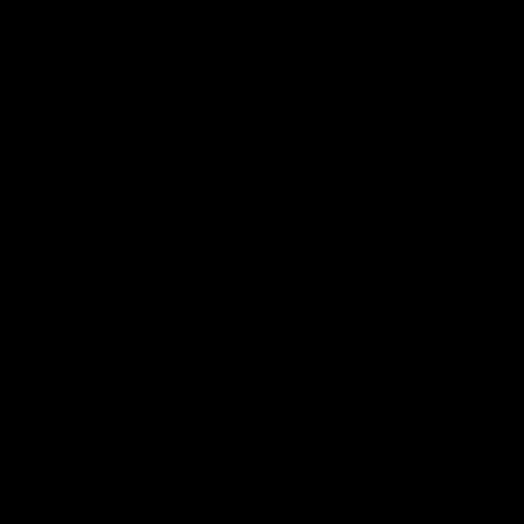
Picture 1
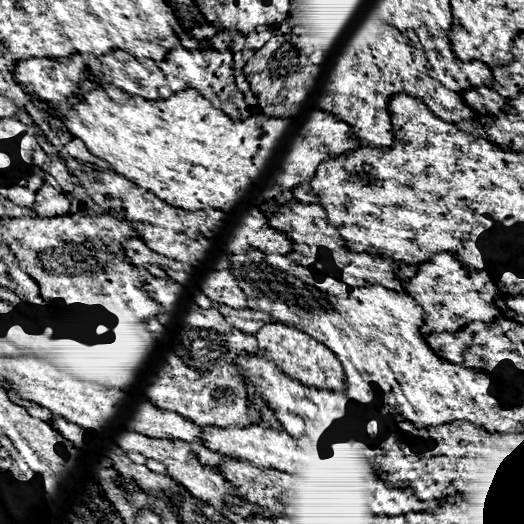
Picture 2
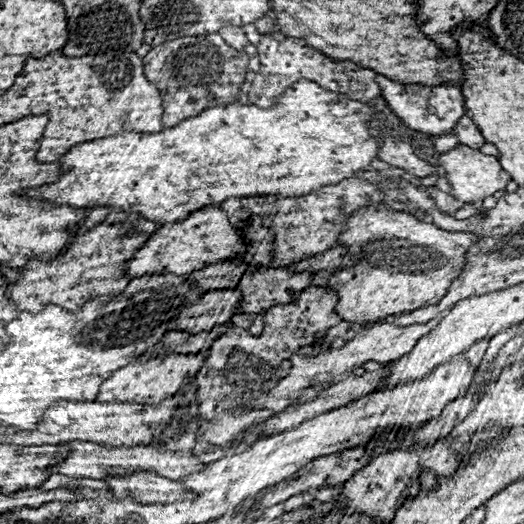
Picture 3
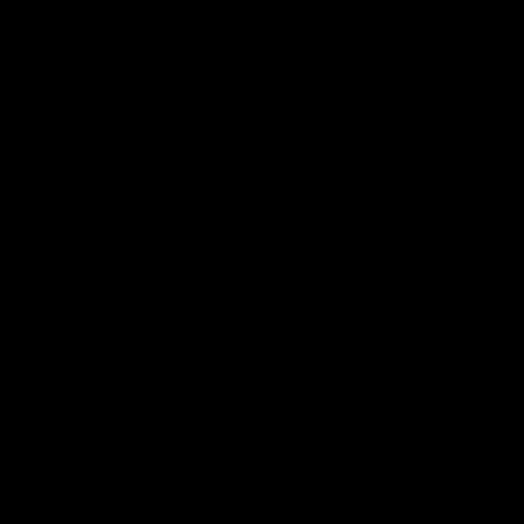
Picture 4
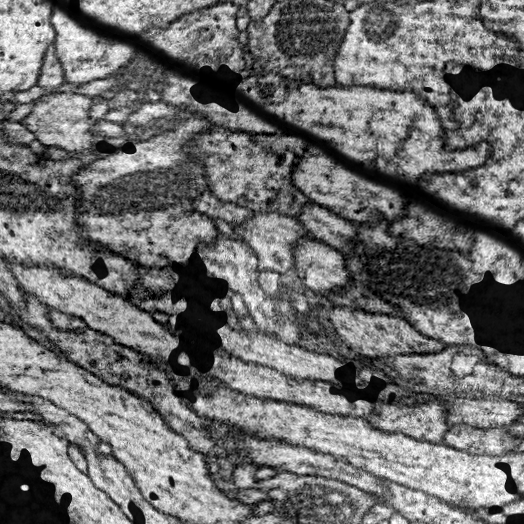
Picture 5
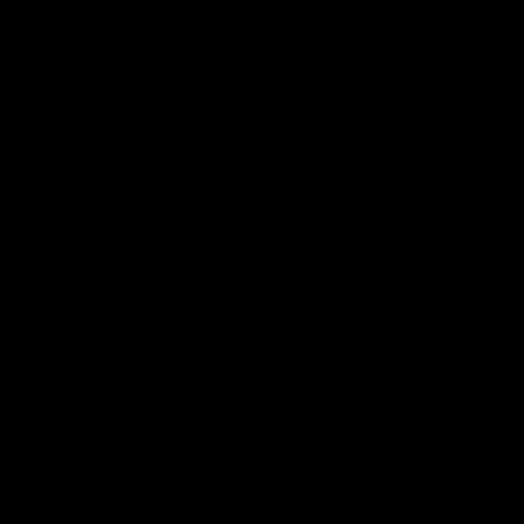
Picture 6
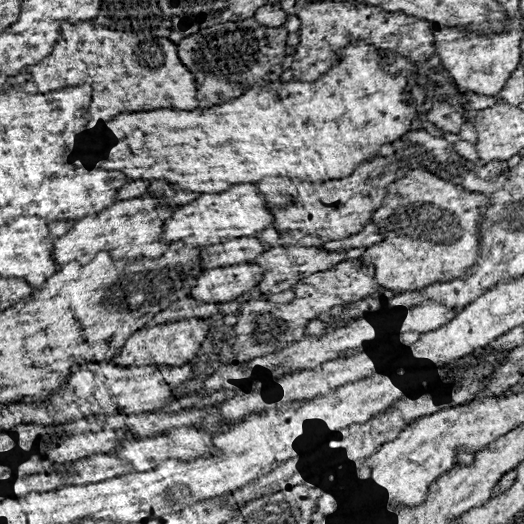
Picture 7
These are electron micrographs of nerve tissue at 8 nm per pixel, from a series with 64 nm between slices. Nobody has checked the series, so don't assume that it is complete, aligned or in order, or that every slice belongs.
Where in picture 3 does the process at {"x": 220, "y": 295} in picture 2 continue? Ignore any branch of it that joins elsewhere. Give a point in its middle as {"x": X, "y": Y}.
{"x": 219, "y": 306}

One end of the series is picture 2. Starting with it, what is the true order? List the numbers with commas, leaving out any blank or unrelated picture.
2, 3, 7, 5

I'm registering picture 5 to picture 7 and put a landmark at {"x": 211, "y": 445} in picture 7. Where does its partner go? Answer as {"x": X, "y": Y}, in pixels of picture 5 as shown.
{"x": 362, "y": 426}

